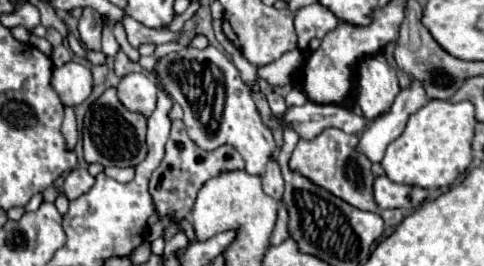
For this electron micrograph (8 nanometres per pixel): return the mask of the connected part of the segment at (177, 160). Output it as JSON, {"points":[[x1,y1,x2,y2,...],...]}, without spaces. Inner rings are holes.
{"points":[[172,120,170,138,166,142,166,156,164,156,162,164,152,172,150,184,148,184,152,202,154,202,154,214,160,220,170,218,170,224,162,232,162,238,166,242,170,238,174,238,178,232,184,232,180,222,190,216,190,212,194,208,194,202,196,202,196,196,198,196,200,188,204,186,204,182,210,180,210,178,216,178,224,172,232,172,232,170,244,170,244,158,240,156,240,152,234,146,224,144,216,150,202,150,188,136,184,122,182,120]]}

